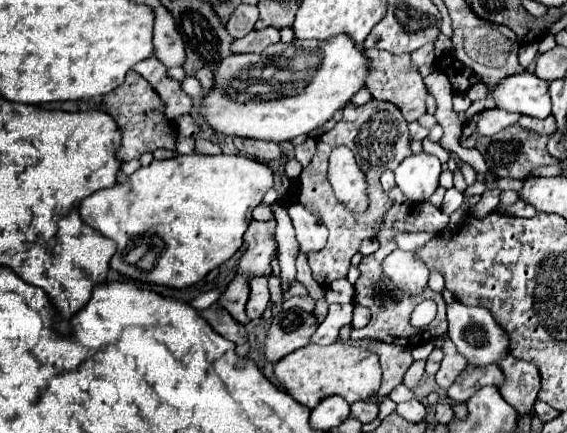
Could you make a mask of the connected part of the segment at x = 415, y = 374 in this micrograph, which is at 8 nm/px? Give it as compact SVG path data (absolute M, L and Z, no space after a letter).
M414 361L412 365L405 373L405 379L403 379L403 384L409 389L416 387L425 373L425 361Z

